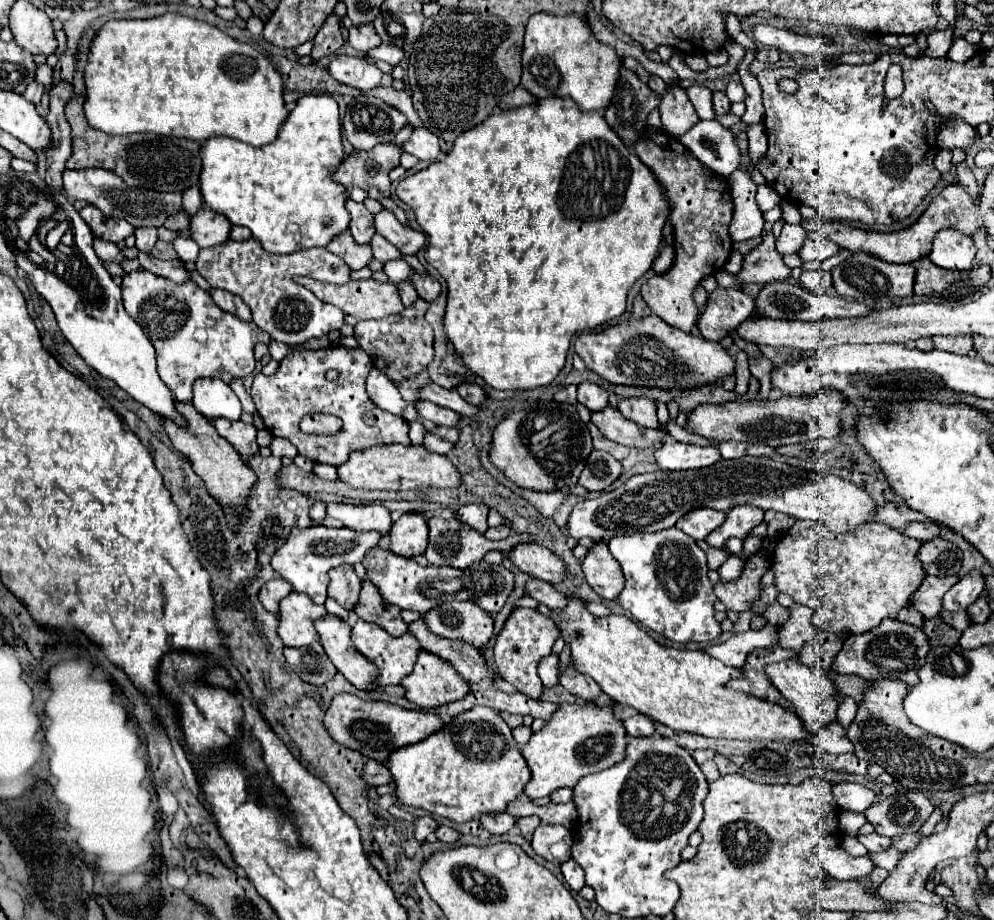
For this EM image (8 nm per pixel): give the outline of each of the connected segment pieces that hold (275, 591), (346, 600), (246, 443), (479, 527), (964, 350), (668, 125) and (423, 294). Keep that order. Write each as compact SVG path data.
M274 578L260 588L260 602L268 612L278 614L278 602L290 592L292 592L292 586L286 580Z
M342 564L330 570L328 596L332 596L348 612L354 612L354 608L358 606L358 594L360 594L360 580L354 574L352 564Z
M216 418L212 420L212 424L218 430L218 434L234 446L234 450L242 456L242 460L248 460L252 454L258 452L256 428L252 424L244 424L240 420L232 422L226 418Z
M468 504L468 506L458 508L458 512L456 512L456 518L462 524L468 524L476 532L482 532L482 534L488 530L486 516L488 516L488 506L486 504Z
M934 336L934 348L954 354L968 354L972 350L972 336Z
M680 86L669 88L664 98L661 99L658 110L664 130L676 138L680 138L682 132L688 132L688 128L699 121L686 90Z
M412 274L410 276L410 282L416 286L416 290L418 290L418 296L422 298L422 300L428 300L428 302L434 302L438 296L440 296L440 282L438 280L434 280L432 276L428 276L428 274L424 274L424 276L420 276L420 274Z

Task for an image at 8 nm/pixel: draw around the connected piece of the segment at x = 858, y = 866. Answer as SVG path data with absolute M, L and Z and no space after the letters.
M840 846L838 848L824 848L824 852L820 848L816 848L816 856L820 858L824 870L836 880L862 878L874 870L874 864L868 856L854 858L846 850L842 850Z

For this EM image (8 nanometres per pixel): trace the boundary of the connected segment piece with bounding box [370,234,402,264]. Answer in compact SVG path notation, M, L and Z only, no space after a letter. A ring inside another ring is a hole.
M376 234L376 236L372 238L370 246L372 246L374 258L380 260L382 264L386 264L386 262L390 262L390 260L400 260L400 258L402 258L402 254L398 252L398 248L394 248L394 246L392 246L386 238L382 238L380 234Z

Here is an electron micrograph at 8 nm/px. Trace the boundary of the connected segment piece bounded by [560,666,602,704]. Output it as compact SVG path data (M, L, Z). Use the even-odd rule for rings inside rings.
M570 666L564 674L560 674L560 684L562 684L572 696L576 696L576 698L582 700L582 702L596 704L598 698L602 696L600 686L598 686L590 676L584 676L584 674L576 672L572 666Z

